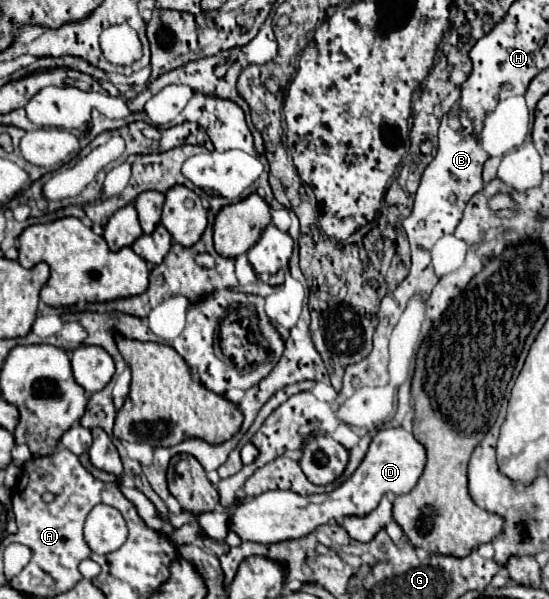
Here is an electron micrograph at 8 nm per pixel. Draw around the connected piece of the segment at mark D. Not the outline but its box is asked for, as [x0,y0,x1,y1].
[228,427,426,543]

